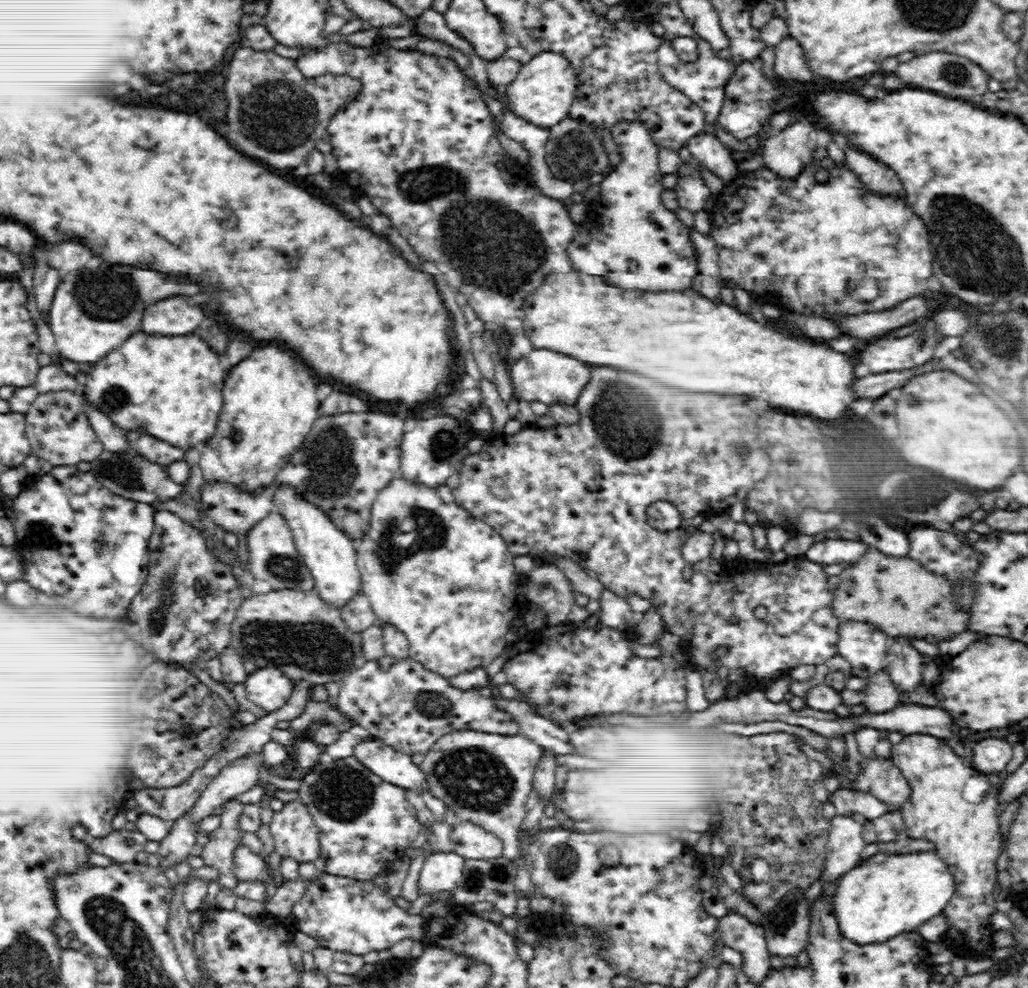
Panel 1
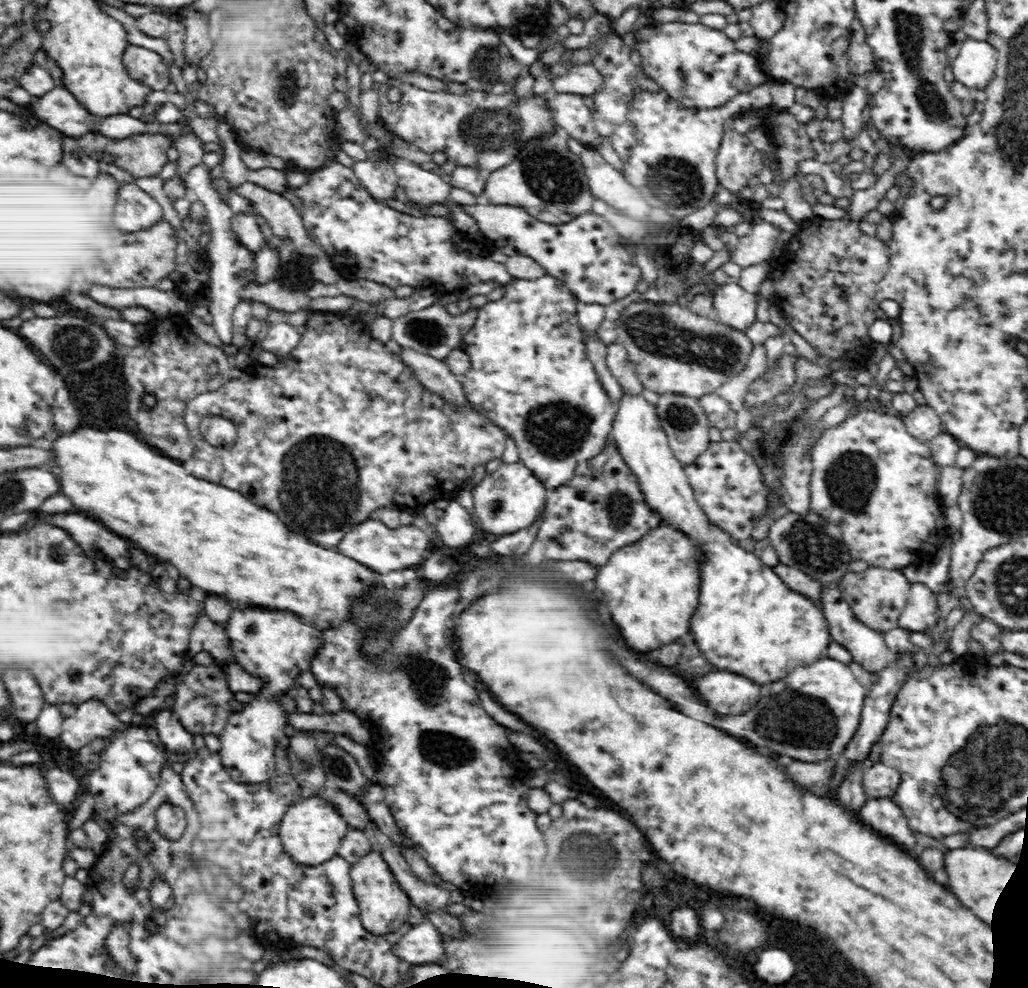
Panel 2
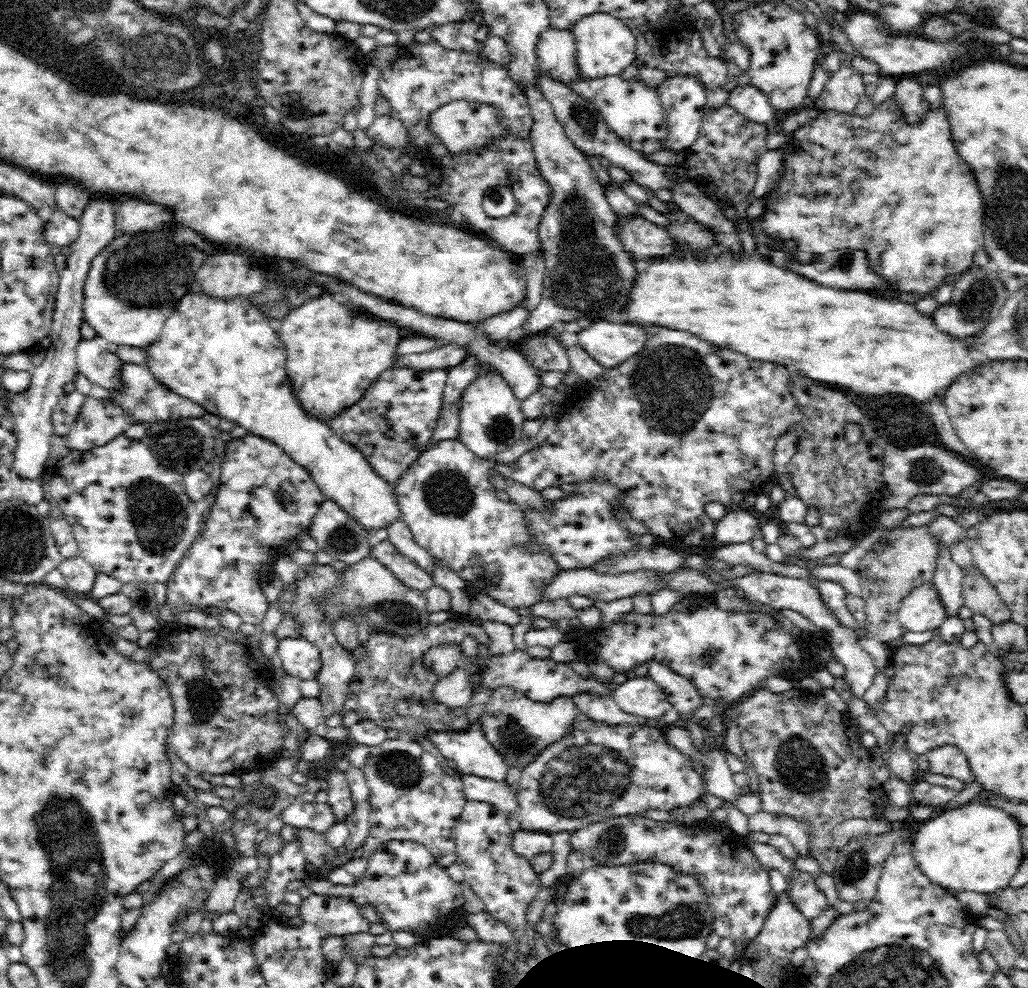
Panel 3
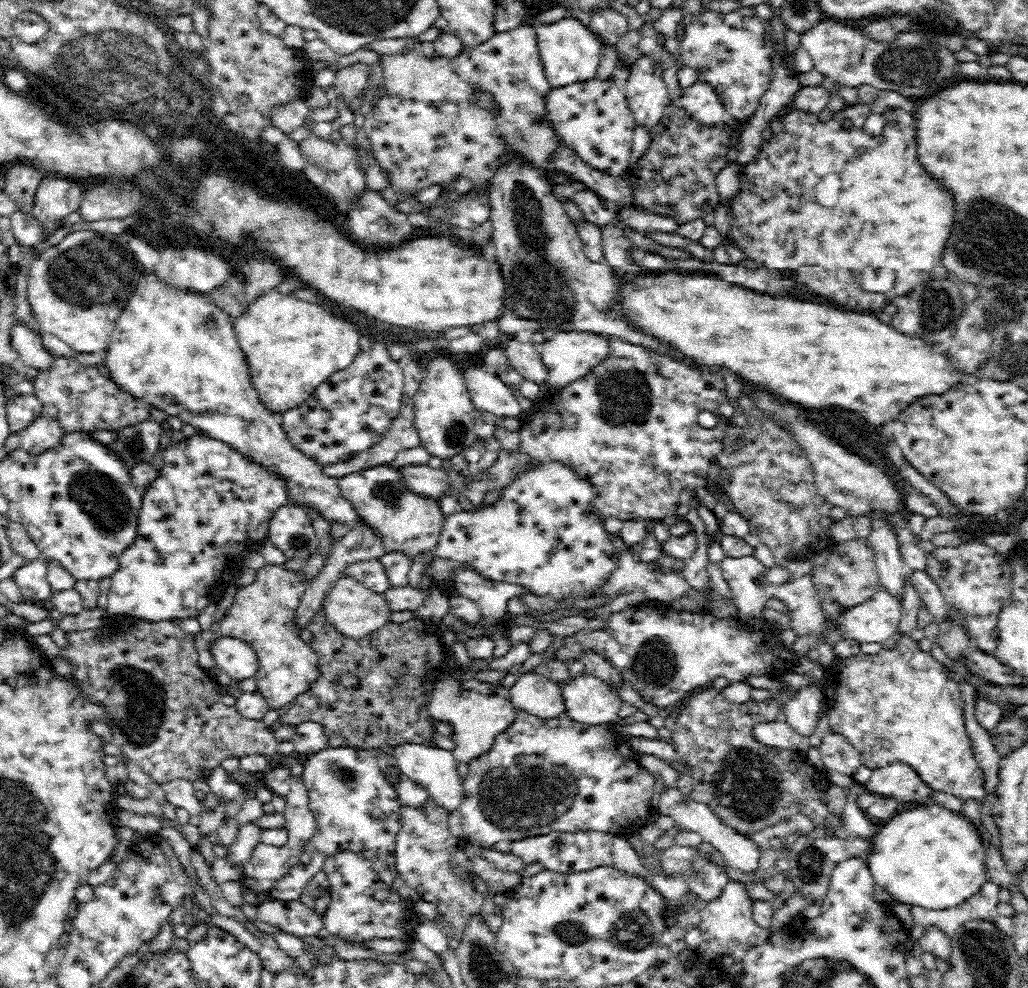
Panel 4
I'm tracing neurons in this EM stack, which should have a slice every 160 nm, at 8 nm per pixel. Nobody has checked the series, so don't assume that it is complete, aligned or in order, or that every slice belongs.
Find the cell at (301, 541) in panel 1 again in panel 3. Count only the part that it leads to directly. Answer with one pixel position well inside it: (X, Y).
(225, 354)

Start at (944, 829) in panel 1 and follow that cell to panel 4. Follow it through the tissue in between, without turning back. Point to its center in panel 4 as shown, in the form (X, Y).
(898, 706)

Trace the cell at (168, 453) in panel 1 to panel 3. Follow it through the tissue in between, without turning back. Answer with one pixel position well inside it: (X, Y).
(141, 399)

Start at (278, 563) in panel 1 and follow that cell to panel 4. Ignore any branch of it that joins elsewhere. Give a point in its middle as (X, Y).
(291, 531)

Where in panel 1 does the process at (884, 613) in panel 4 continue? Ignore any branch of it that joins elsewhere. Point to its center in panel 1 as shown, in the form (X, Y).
(865, 647)

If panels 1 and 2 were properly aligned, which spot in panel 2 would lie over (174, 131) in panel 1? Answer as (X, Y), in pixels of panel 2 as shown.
(694, 860)

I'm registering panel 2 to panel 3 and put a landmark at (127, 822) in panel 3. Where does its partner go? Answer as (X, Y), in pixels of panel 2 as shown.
(951, 202)

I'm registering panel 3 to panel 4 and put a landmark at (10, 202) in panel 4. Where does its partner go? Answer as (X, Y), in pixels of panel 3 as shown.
(55, 195)

